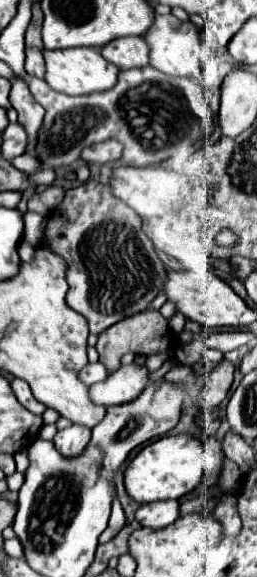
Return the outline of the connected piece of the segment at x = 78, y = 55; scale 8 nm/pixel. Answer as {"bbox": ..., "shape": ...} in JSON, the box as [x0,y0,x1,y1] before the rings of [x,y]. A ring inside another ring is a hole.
{"bbox":[44,47,118,95],"shape":[[[74,47],[74,49],[58,49],[58,51],[44,51],[46,59],[46,75],[44,81],[60,93],[66,95],[86,95],[102,89],[110,89],[116,85],[118,67],[108,63],[98,49],[94,47]]]}

